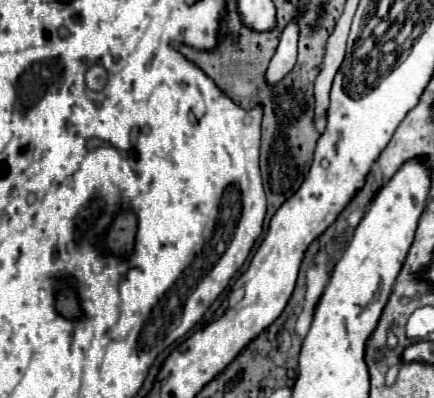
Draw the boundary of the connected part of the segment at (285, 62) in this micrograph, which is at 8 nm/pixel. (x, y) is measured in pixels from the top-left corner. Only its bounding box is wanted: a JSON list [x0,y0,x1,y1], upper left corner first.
[266,23,298,85]

